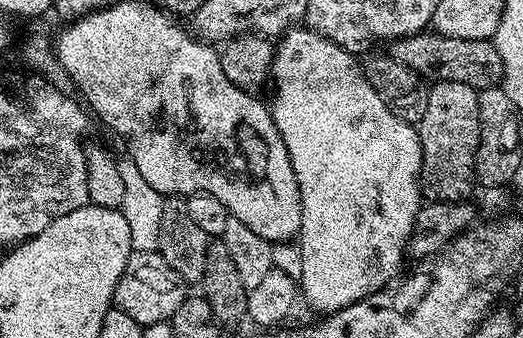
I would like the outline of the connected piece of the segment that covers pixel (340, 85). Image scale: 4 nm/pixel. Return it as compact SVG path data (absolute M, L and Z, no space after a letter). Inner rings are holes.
M306 25L292 26L291 30L283 32L273 51L271 61L270 82L275 82L275 104L270 104L269 110L277 129L281 133L281 141L289 149L289 161L293 161L293 173L297 173L297 185L301 193L301 229L299 230L297 246L301 253L301 295L308 299L319 313L339 311L343 307L361 301L367 295L379 291L387 286L400 274L399 266L403 263L403 254L406 256L411 241L411 231L415 227L415 218L421 206L421 192L419 190L419 170L421 169L421 145L419 132L410 123L397 117L377 97L373 85L363 75L363 68L357 62L356 56L350 51L344 51L333 41L323 35L318 35Z

